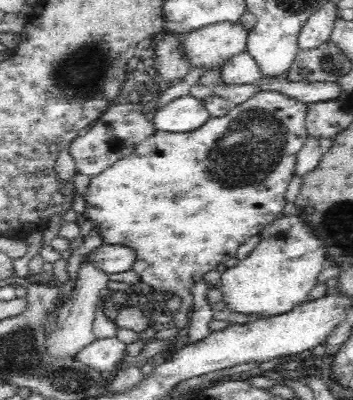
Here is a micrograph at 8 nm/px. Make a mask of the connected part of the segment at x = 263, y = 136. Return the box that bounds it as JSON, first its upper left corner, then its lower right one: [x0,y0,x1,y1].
[85,88,310,336]

